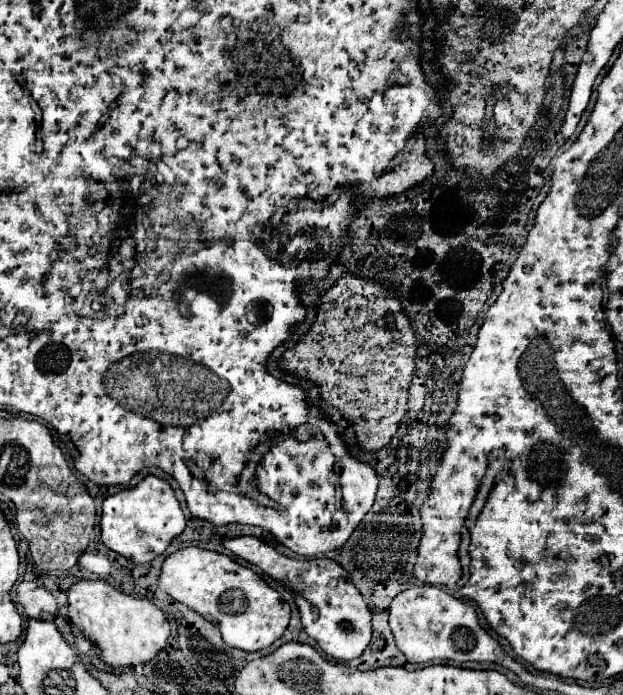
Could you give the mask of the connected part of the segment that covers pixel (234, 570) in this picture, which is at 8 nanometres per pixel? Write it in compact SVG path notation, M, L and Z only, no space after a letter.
M181 548L169 554L161 568L159 586L205 620L217 624L225 644L245 652L271 646L281 638L291 618L291 606L257 572L225 554L203 548Z

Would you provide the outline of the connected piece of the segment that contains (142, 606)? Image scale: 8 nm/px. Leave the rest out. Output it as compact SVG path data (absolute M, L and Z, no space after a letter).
M79 580L67 590L69 618L97 646L101 660L111 666L135 666L149 662L169 638L165 614L149 600L123 594L105 580Z

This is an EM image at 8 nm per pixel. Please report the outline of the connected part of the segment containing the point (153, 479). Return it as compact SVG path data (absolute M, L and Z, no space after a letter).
M153 474L145 476L135 488L127 488L117 494L111 494L103 502L103 512L101 512L103 544L109 550L137 564L155 560L159 554L167 550L171 540L177 538L183 530L185 530L185 516L179 506L179 500L175 498L173 488L165 480Z

